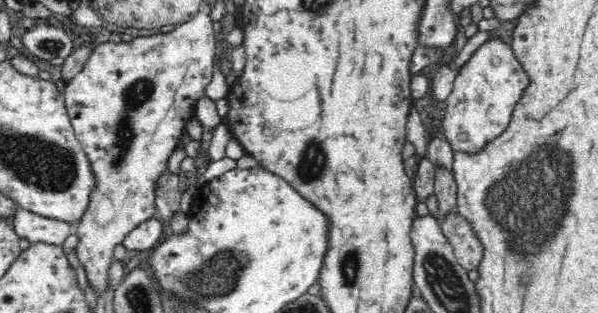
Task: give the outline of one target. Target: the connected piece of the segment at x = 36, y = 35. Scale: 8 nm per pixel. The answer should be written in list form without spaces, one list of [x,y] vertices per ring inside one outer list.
[[[45,21],[37,22],[21,37],[24,47],[37,58],[48,62],[55,57],[65,59],[74,52],[73,38]]]

